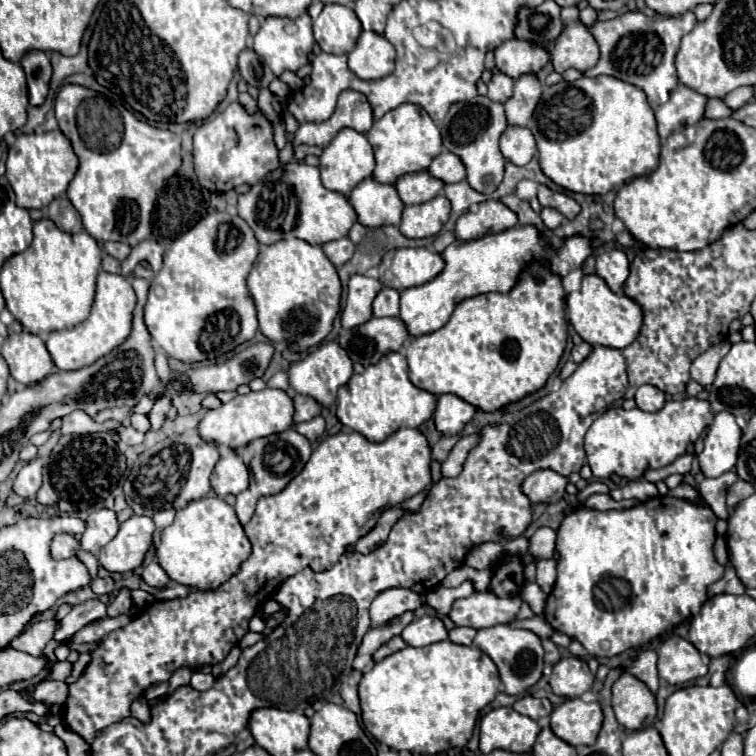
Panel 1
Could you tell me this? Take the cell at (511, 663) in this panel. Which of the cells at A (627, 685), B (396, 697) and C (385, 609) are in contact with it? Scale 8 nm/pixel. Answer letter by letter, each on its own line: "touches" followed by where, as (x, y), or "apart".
A: apart
B: touches (493, 663)
C: apart

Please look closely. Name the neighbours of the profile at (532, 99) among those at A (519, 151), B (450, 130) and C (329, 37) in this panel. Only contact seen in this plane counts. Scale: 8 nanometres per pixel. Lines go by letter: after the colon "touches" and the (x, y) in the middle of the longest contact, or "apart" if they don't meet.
A: touches (517, 125)
B: touches (505, 113)
C: apart

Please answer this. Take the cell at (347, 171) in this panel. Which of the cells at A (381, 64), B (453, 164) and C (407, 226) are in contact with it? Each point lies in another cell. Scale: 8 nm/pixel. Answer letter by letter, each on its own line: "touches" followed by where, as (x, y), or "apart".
A: apart
B: apart
C: apart

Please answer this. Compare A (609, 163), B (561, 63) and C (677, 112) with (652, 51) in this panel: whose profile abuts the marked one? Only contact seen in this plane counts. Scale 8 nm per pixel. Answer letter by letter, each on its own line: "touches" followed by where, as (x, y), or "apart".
A: touches (627, 83)
B: touches (598, 48)
C: touches (668, 97)

